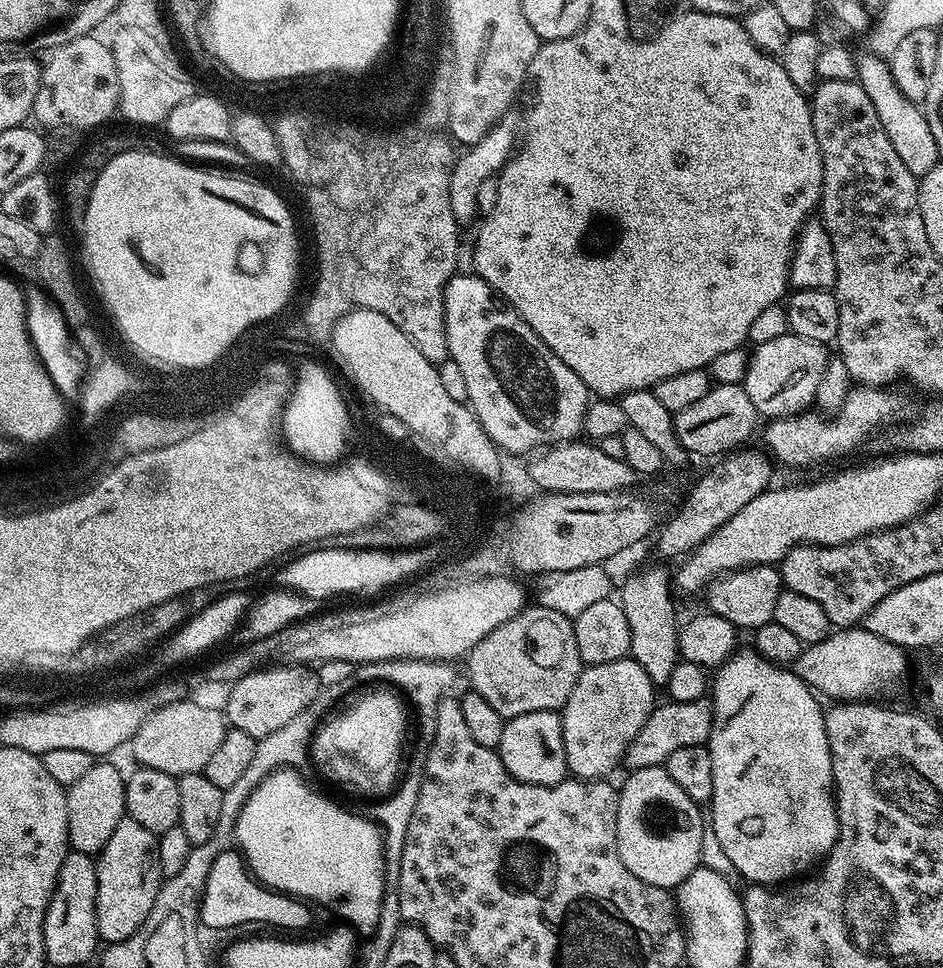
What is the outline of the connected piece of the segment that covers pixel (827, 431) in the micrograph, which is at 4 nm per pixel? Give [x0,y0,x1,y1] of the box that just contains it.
[764,386,904,468]

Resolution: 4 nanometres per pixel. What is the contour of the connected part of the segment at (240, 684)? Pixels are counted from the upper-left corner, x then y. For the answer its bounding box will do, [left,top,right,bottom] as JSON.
[226,663,321,741]

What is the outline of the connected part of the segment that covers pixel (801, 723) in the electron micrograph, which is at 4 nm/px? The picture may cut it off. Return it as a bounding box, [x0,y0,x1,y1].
[707,650,838,886]

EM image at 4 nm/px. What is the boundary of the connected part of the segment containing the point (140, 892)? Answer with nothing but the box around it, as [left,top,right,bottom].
[95,814,162,945]

